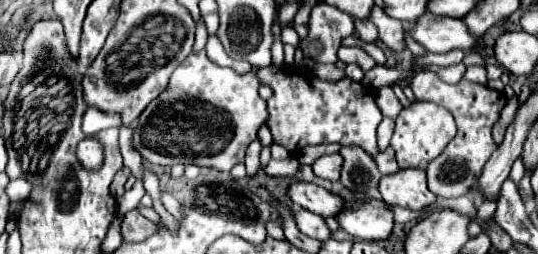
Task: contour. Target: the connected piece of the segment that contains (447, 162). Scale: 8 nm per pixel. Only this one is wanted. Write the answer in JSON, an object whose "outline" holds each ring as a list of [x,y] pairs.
{"outline":[[[419,72],[415,74],[411,82],[411,90],[417,98],[417,102],[433,102],[443,108],[447,108],[455,122],[457,122],[457,136],[451,140],[451,144],[445,148],[445,154],[439,156],[439,160],[433,160],[427,166],[427,180],[429,190],[441,198],[459,198],[471,190],[475,180],[479,178],[479,172],[483,170],[485,162],[497,148],[493,142],[491,130],[495,122],[499,120],[499,114],[507,102],[505,94],[491,90],[489,86],[481,86],[469,80],[459,80],[457,84],[447,84],[439,80],[433,72]]]}

